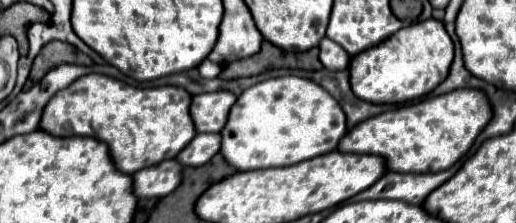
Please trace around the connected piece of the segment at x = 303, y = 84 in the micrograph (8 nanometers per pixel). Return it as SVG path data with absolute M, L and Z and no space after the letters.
M294 75L276 77L240 93L220 131L220 155L236 171L286 167L334 151L344 133L344 111L326 89Z

